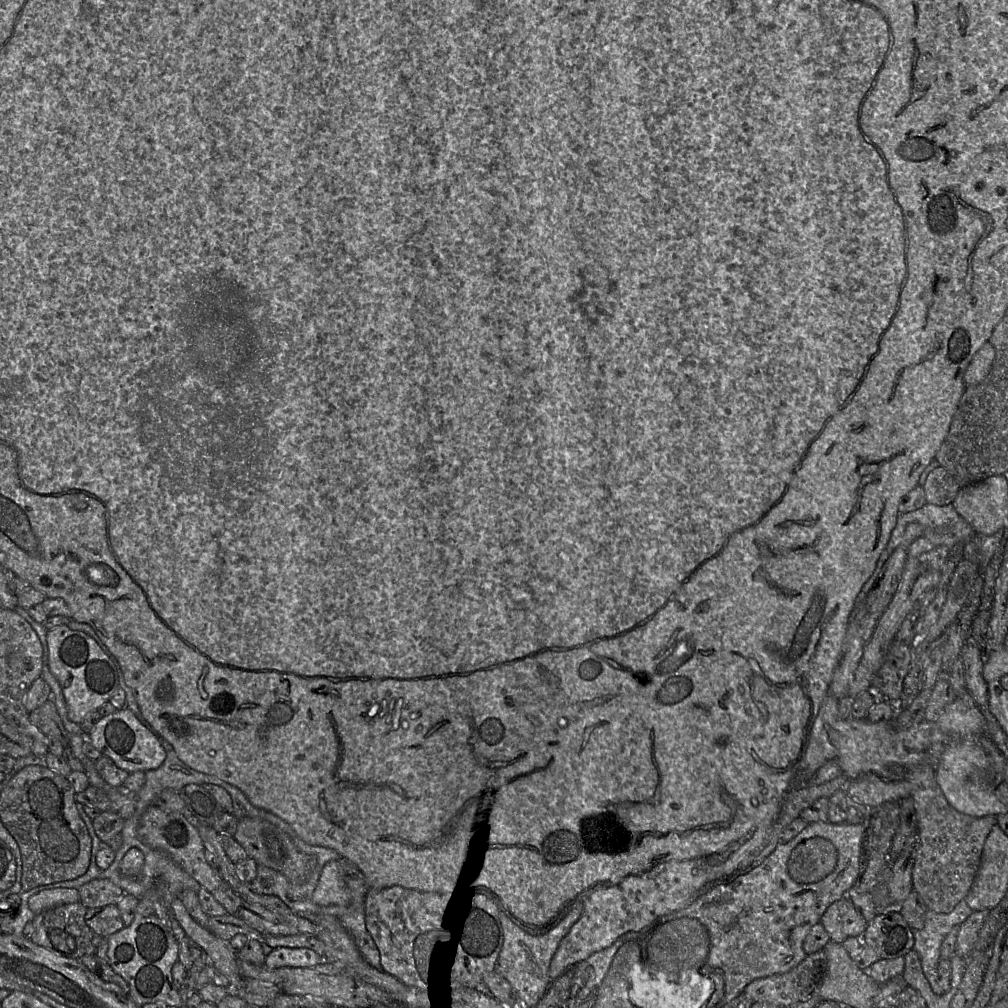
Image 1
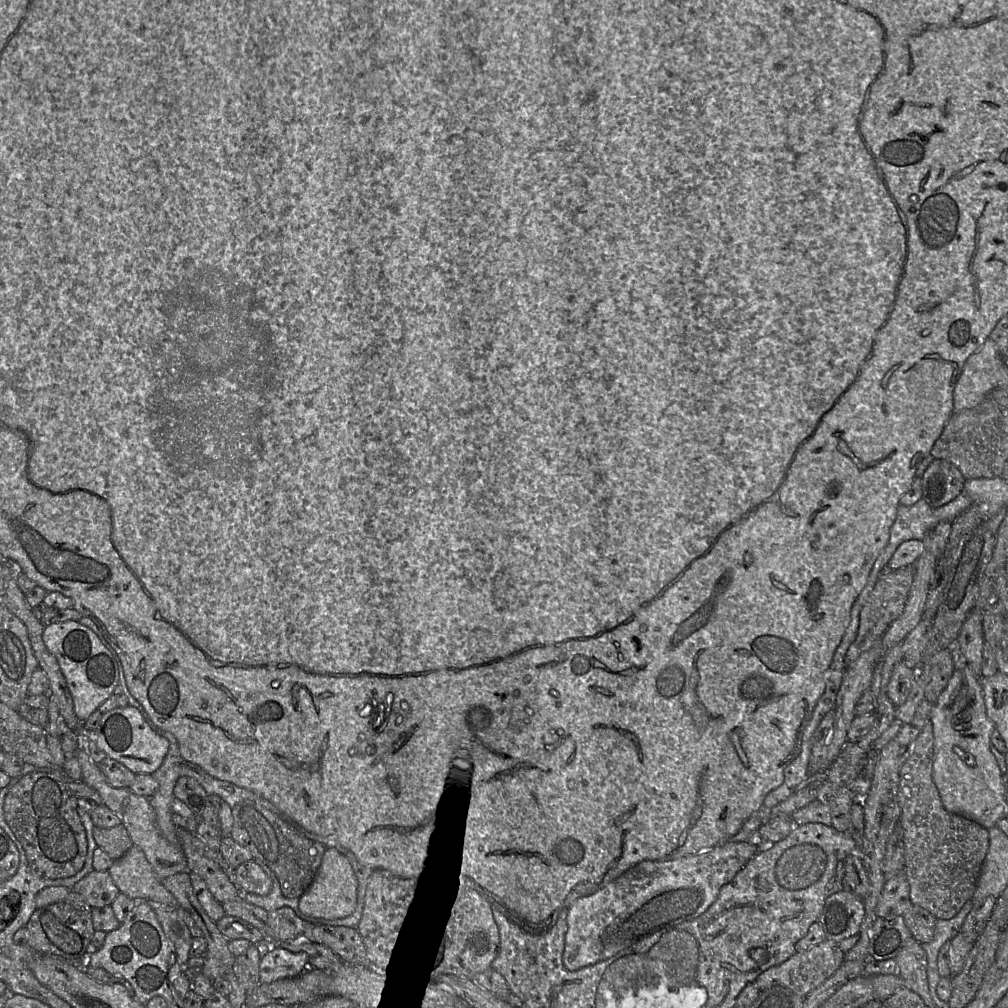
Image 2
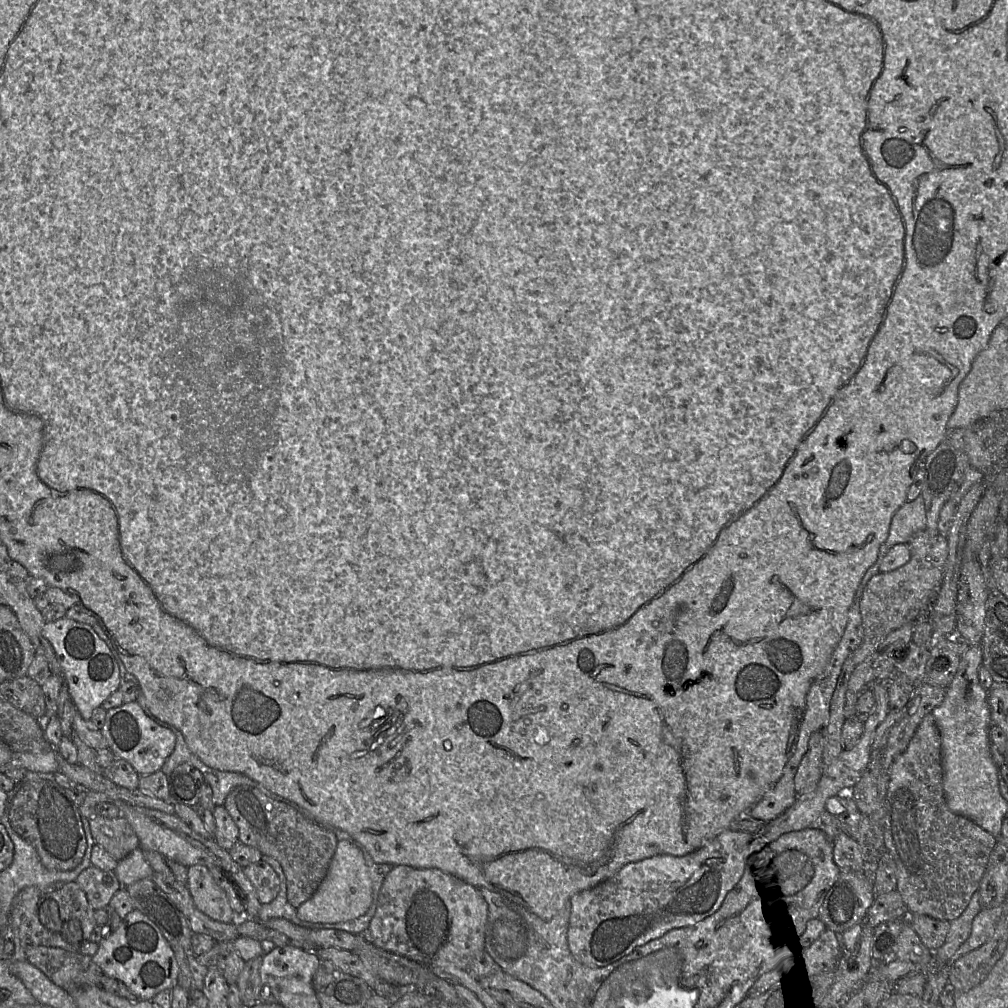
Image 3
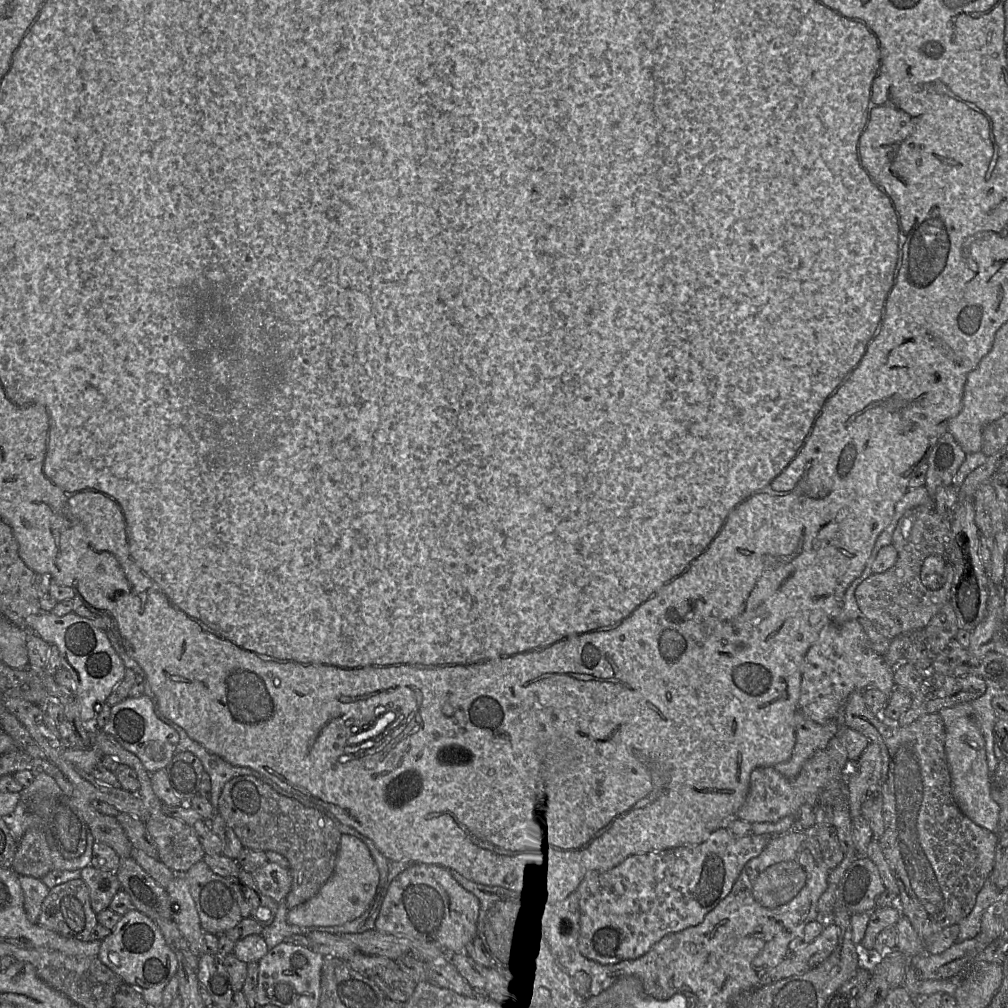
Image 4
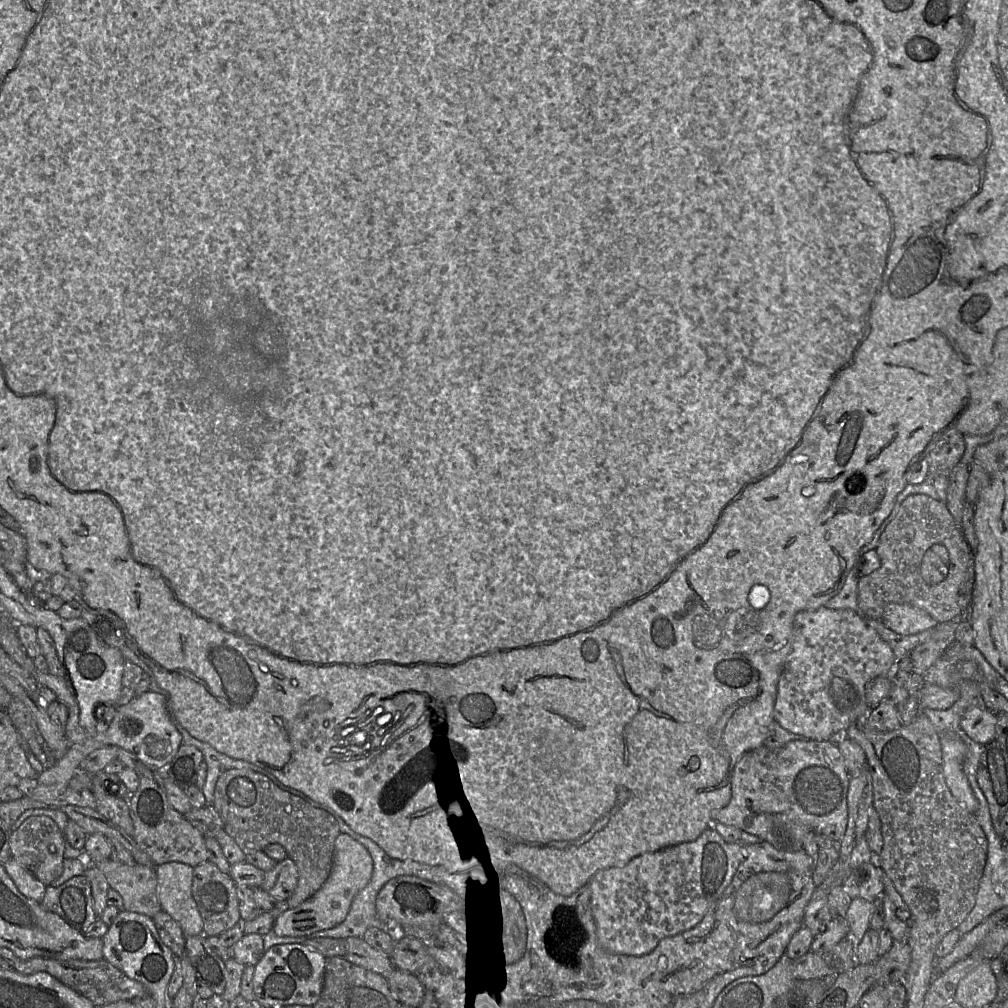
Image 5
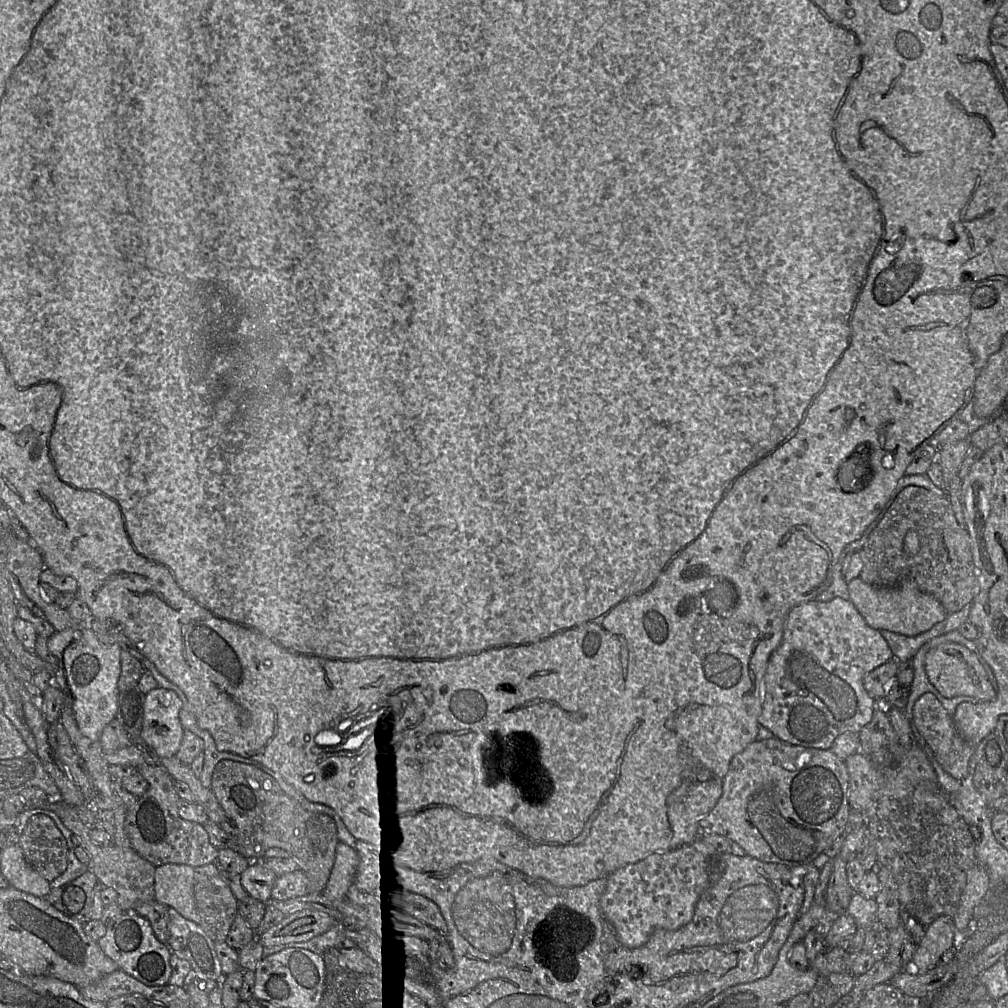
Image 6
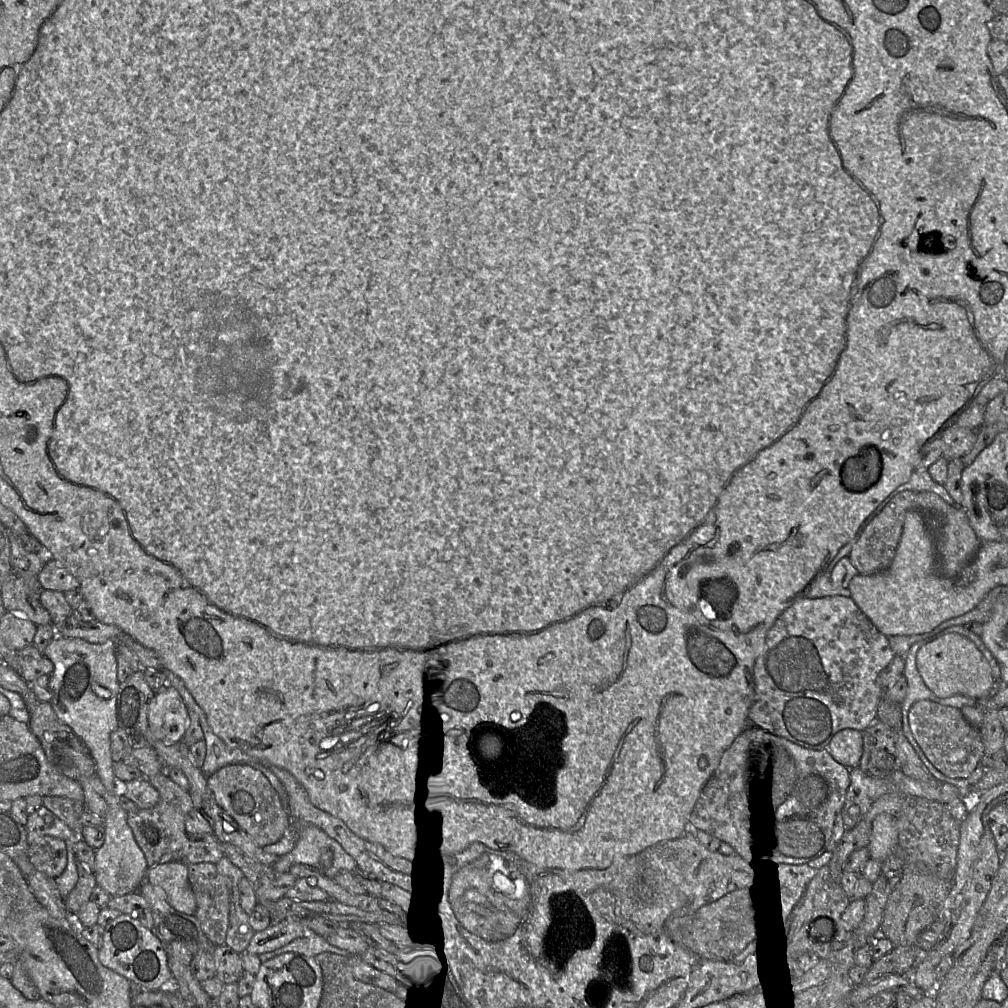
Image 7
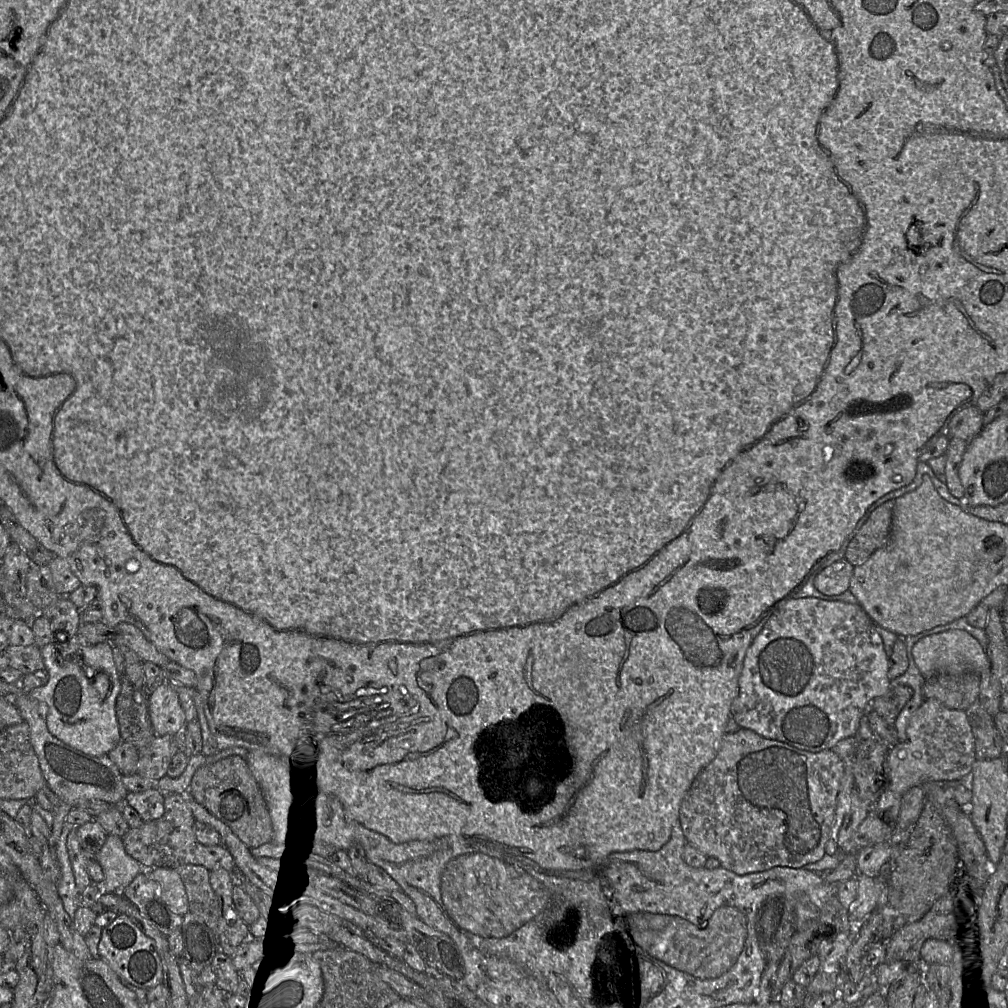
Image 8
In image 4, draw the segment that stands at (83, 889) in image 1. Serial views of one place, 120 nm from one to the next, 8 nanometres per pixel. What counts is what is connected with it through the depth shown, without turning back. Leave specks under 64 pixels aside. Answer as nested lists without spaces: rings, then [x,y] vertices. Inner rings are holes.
[[[91,865],[81,869],[80,873],[80,878],[89,888],[90,903],[93,911],[97,914],[109,908],[114,895],[121,889],[116,874]]]

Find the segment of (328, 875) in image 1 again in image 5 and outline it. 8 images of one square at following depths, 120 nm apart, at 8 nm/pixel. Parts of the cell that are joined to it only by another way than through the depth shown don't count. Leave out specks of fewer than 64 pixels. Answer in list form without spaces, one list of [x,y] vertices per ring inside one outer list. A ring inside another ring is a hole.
[[[340,833],[335,840],[334,865],[326,882],[311,898],[278,916],[273,931],[277,936],[302,937],[339,925],[345,920],[354,897],[369,883],[372,873],[373,860],[368,850],[349,835]]]

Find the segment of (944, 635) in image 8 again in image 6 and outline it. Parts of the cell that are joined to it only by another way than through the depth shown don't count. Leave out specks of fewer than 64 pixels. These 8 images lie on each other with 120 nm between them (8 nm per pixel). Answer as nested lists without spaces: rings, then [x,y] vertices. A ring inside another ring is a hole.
[[[947,642],[930,649],[925,656],[925,671],[929,681],[945,698],[969,696],[981,701],[992,701],[997,696],[997,690],[978,656],[964,645]]]

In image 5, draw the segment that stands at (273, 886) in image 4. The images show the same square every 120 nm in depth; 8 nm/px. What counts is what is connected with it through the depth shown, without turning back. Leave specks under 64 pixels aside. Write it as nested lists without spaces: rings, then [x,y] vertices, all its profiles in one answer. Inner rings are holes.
[[[286,858],[265,872],[260,888],[277,899],[287,900],[296,889],[298,878],[296,864],[292,859]]]

